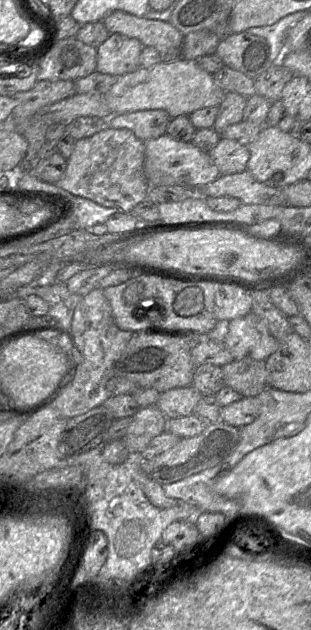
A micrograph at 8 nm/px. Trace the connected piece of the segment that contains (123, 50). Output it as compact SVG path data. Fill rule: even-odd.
M110 34L97 48L96 71L122 76L140 67L139 56L143 45L135 38Z

